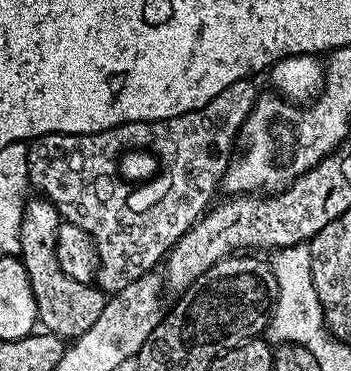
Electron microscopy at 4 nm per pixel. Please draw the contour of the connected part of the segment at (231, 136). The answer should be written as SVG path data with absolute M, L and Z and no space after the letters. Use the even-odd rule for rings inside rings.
M248 80L230 84L202 108L163 122L123 122L97 134L43 134L29 145L29 183L44 189L43 197L54 204L63 221L78 224L82 232L92 237L100 261L94 282L101 290L121 290L143 274L155 271L174 243L209 209L212 193L223 183L228 163L234 157L232 145L237 145L244 121L256 103L258 90L252 84ZM132 140L136 140L136 154L150 156L152 164L124 166L124 144L132 148Z

